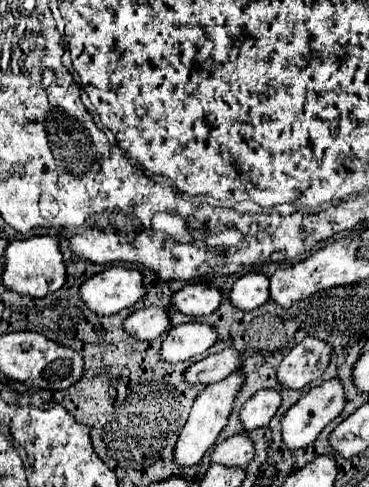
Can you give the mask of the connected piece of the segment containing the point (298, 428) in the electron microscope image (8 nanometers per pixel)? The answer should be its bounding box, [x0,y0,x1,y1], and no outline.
[281,377,345,449]

